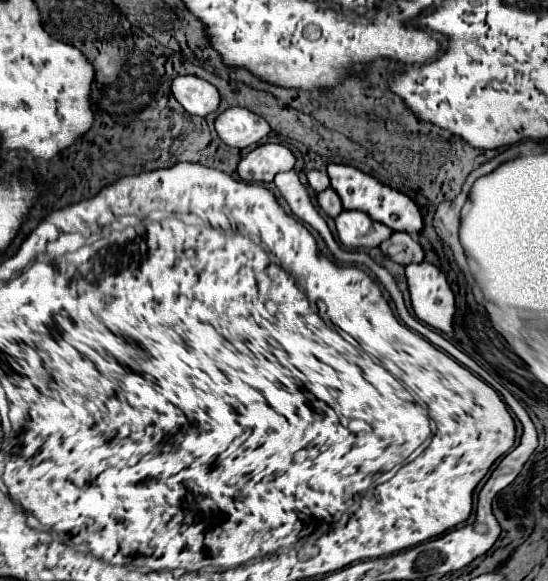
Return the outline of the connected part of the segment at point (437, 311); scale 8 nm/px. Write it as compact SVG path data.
M412 263L406 267L406 281L414 315L436 331L452 335L456 305L444 273L430 263Z

